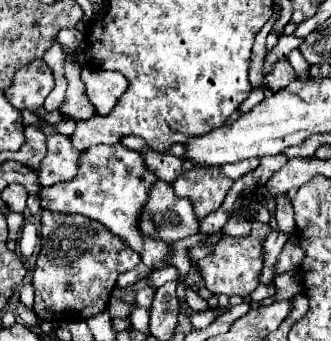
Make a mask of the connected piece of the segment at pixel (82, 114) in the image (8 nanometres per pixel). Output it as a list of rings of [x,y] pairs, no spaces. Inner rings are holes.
[[[64,50],[64,56],[66,56],[64,58],[64,76],[68,80],[68,88],[66,88],[66,98],[58,110],[64,118],[74,120],[74,122],[90,120],[92,116],[96,116],[96,110],[84,94],[84,82],[80,80],[80,66],[74,66],[72,50]]]

